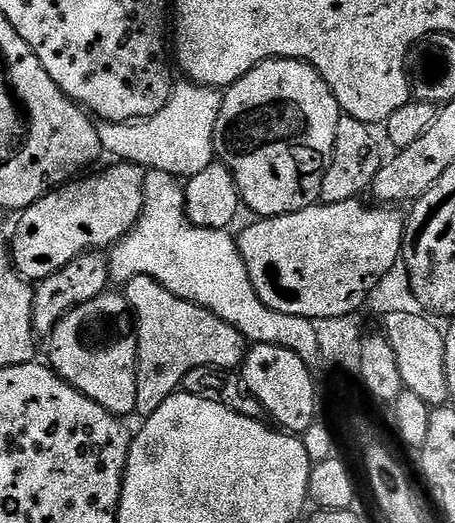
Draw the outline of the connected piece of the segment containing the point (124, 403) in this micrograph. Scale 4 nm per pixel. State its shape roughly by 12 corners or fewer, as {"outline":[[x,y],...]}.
{"outline":[[121,293],[72,308],[48,342],[68,385],[135,413],[138,335]]}

